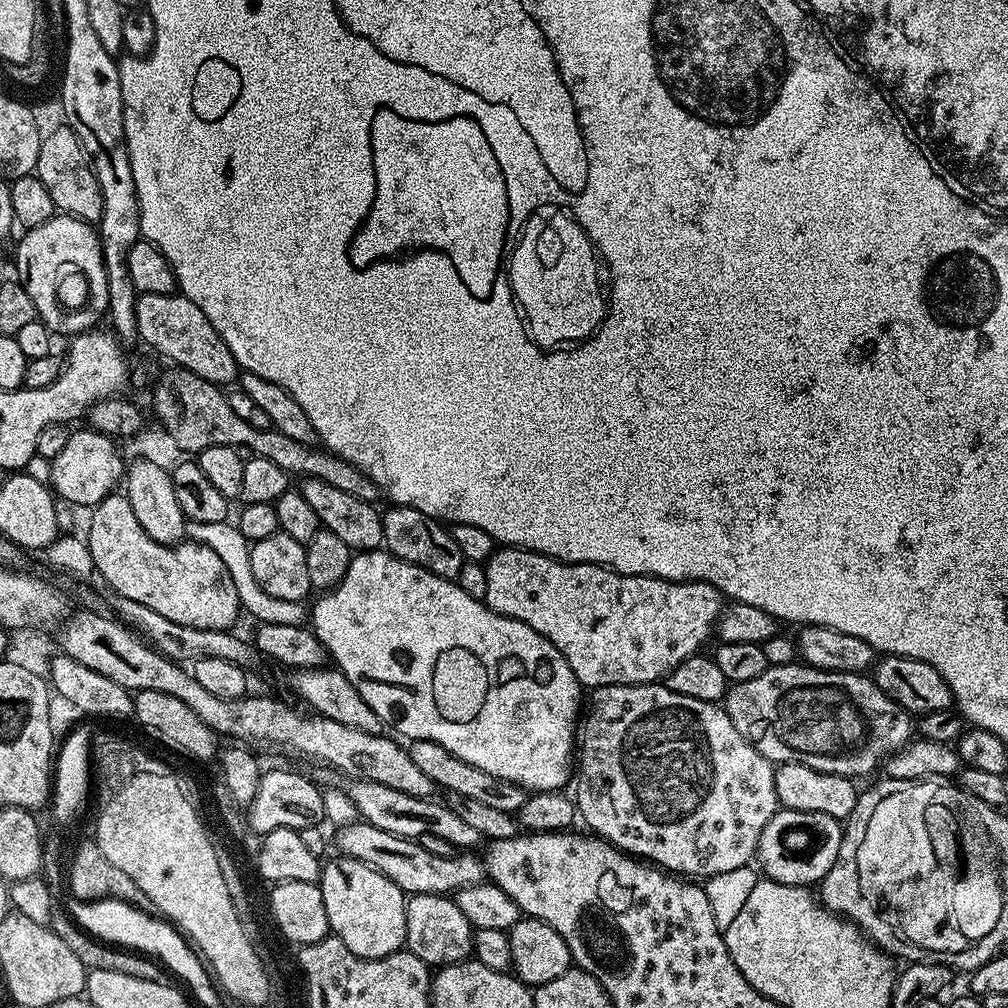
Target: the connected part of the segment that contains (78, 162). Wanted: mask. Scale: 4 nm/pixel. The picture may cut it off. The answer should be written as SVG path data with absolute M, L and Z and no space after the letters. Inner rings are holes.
M66 126L59 127L41 139L34 175L40 179L42 186L46 186L46 190L50 190L57 213L95 225L102 218L102 190L98 186L98 178L94 178L92 166L76 135Z

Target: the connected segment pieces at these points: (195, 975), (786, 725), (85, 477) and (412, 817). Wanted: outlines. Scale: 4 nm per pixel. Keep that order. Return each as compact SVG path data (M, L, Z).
M72 900L70 906L72 906L71 919L75 920L88 935L104 941L105 944L135 950L155 958L167 971L169 968L178 979L188 983L187 991L193 997L196 995L200 1000L212 1000L216 992L218 996L217 985L205 961L193 951L189 941L169 921L152 912L144 912L141 908L130 906L126 902L113 900L99 900L98 902Z
M803 662L774 664L762 674L758 674L758 678L750 678L750 682L732 684L724 694L722 707L724 713L730 718L730 722L734 722L734 727L738 729L738 734L742 734L742 738L746 738L746 742L753 744L768 760L772 761L773 765L805 764L819 772L838 774L839 776L849 778L868 776L875 768L877 771L888 757L893 756L900 749L905 748L914 736L913 717L905 708L898 706L898 702L894 702L886 693L878 690L876 683L867 675L858 672L827 672L821 668L810 668Z
M87 426L81 428L81 432L73 431L69 435L58 458L52 460L50 487L63 503L65 500L68 504L81 504L88 510L117 491L126 475L126 460L120 457L120 452L116 449L117 441L113 437L93 432Z
M349 779L347 784L346 791L350 802L354 802L357 815L367 823L378 826L378 830L386 830L386 834L404 836L407 840L433 836L436 840L445 840L446 843L453 844L456 847L453 849L456 850L472 850L476 843L481 843L480 832L466 826L466 822L462 822L462 818L458 818L447 803L431 804L431 799L402 794L402 790L382 786L380 782Z

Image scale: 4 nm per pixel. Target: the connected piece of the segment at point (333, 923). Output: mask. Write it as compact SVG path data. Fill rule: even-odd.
M341 855L335 859L321 867L318 881L331 935L346 942L364 960L386 958L401 951L406 938L406 893L366 862Z

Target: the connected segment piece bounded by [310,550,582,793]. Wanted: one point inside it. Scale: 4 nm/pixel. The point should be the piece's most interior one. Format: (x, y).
(440, 666)

